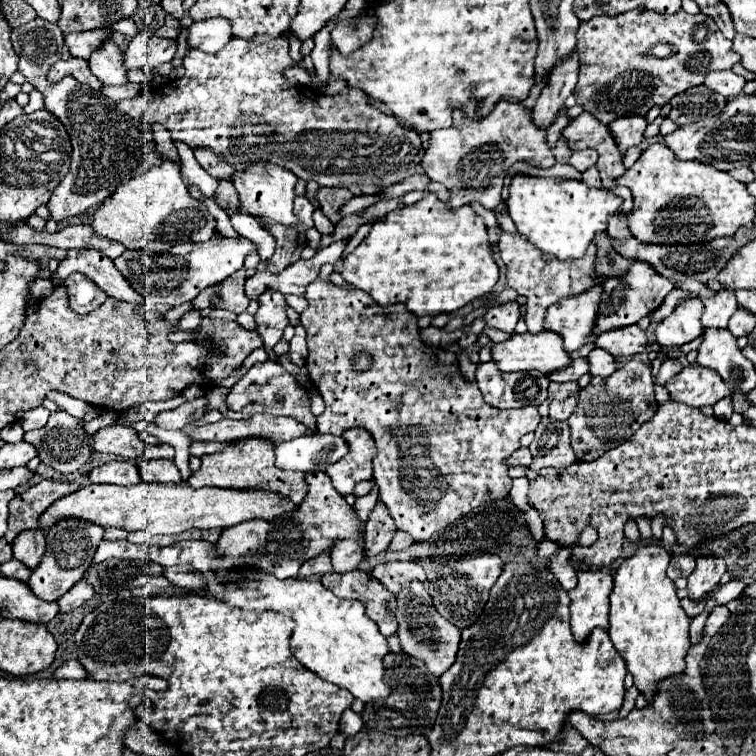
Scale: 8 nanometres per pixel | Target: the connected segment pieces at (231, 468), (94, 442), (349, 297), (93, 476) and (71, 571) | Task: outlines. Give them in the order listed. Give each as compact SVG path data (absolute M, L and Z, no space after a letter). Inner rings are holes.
M257 437L243 439L231 447L225 447L225 451L221 451L221 453L203 455L199 471L191 473L187 483L193 489L201 489L201 487L263 489L269 493L279 493L279 495L291 499L295 505L299 505L303 501L303 497L307 495L307 483L303 479L305 475L303 473L287 473L283 469L277 469L273 463L273 449L275 449L275 445L265 439L257 439Z
M109 425L109 427L99 429L91 437L89 445L93 451L113 453L125 459L139 459L147 449L147 445L139 439L137 431L125 425Z
M319 277L307 287L305 297L309 301L309 309L305 309L301 313L301 325L307 331L307 345L309 345L309 355L305 359L305 365L309 369L311 383L319 389L319 393L321 393L321 397L325 401L325 411L317 417L317 431L319 433L331 433L331 435L341 435L347 429L363 427L363 429L367 429L373 435L373 439L377 443L377 461L373 463L373 469L375 469L373 479L379 483L379 501L387 505L389 515L395 519L397 529L407 531L417 541L429 539L433 533L445 529L455 519L463 517L469 511L469 505L473 509L477 509L481 505L487 505L491 501L497 501L497 499L503 499L503 497L509 495L511 477L507 475L507 465L503 461L507 459L507 455L511 455L513 451L517 451L521 447L519 439L525 433L533 433L537 429L537 425L541 421L541 415L539 415L537 407L535 409L507 409L507 411L499 411L499 409L491 409L489 405L483 405L483 397L481 397L479 387L475 385L475 381L473 383L465 381L457 363L443 363L443 361L439 361L439 359L457 359L457 357L451 351L435 349L435 347L429 347L429 345L425 345L421 341L419 327L417 327L417 317L411 311L407 311L405 305L381 307L381 305L375 305L375 301L371 301L371 297L367 297L367 293L363 293L361 289L357 289L353 285L337 287L331 281L323 281ZM355 349L365 349L365 351L369 351L373 355L373 363L371 363L369 371L363 371L363 373L353 371L351 357L353 357Z
M111 461L95 467L89 473L91 483L113 483L113 485L135 485L141 481L139 469L127 461Z
M63 519L51 531L47 531L47 549L41 559L41 565L31 573L29 587L43 599L43 601L57 601L63 593L67 593L89 569L93 561L93 553L103 539L103 527L91 525L87 521Z

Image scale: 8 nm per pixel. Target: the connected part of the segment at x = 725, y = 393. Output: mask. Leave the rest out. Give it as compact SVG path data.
M701 365L683 367L683 371L671 377L665 387L673 401L681 401L691 407L715 405L723 397L731 397L727 383L717 373L711 373Z

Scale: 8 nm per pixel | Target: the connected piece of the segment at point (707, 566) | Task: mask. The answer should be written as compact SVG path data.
M697 557L695 571L687 577L687 593L691 601L705 601L707 593L721 581L723 573L727 571L725 561L721 557Z

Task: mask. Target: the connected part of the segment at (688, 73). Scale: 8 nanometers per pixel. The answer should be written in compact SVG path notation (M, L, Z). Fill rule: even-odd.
M633 9L615 17L593 17L579 27L577 53L581 61L577 105L603 125L617 117L647 115L651 105L663 107L671 97L703 83L711 71L739 63L731 41L719 33L711 17L689 15L683 9L673 15Z

